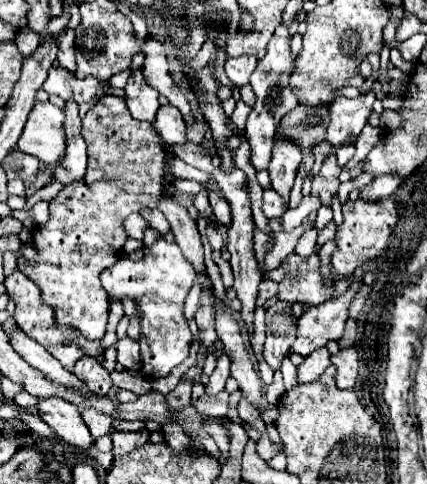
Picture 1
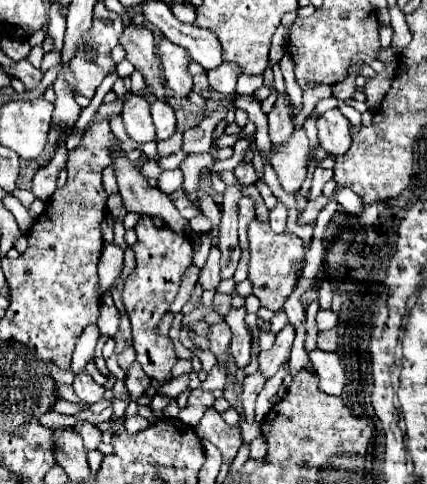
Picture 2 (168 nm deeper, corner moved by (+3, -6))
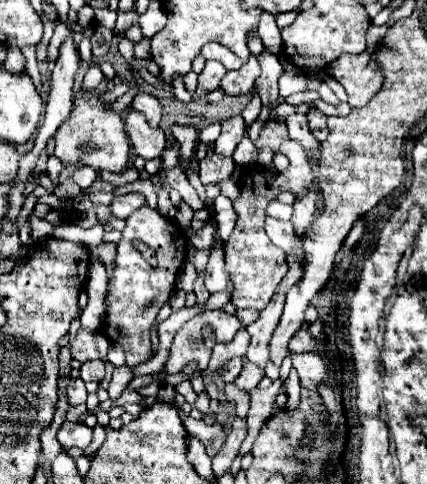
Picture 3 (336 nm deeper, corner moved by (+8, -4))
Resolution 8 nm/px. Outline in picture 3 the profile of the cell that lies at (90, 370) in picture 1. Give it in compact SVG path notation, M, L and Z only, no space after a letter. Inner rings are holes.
M72 378L68 382L68 398L70 398L70 404L72 406L78 406L78 404L84 404L86 402L86 386L82 382L82 378Z

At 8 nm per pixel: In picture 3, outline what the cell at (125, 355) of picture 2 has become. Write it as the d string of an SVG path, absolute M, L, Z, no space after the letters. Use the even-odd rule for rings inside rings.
M114 368L114 376L110 380L110 386L108 386L108 394L110 394L110 400L116 400L122 390L128 386L128 382L134 378L132 370L130 368Z

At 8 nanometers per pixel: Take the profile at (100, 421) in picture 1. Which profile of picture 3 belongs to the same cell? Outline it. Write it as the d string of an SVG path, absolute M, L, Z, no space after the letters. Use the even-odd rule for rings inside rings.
M64 422L62 428L58 430L58 442L68 448L86 448L92 442L92 430L86 424L76 424L76 422Z

